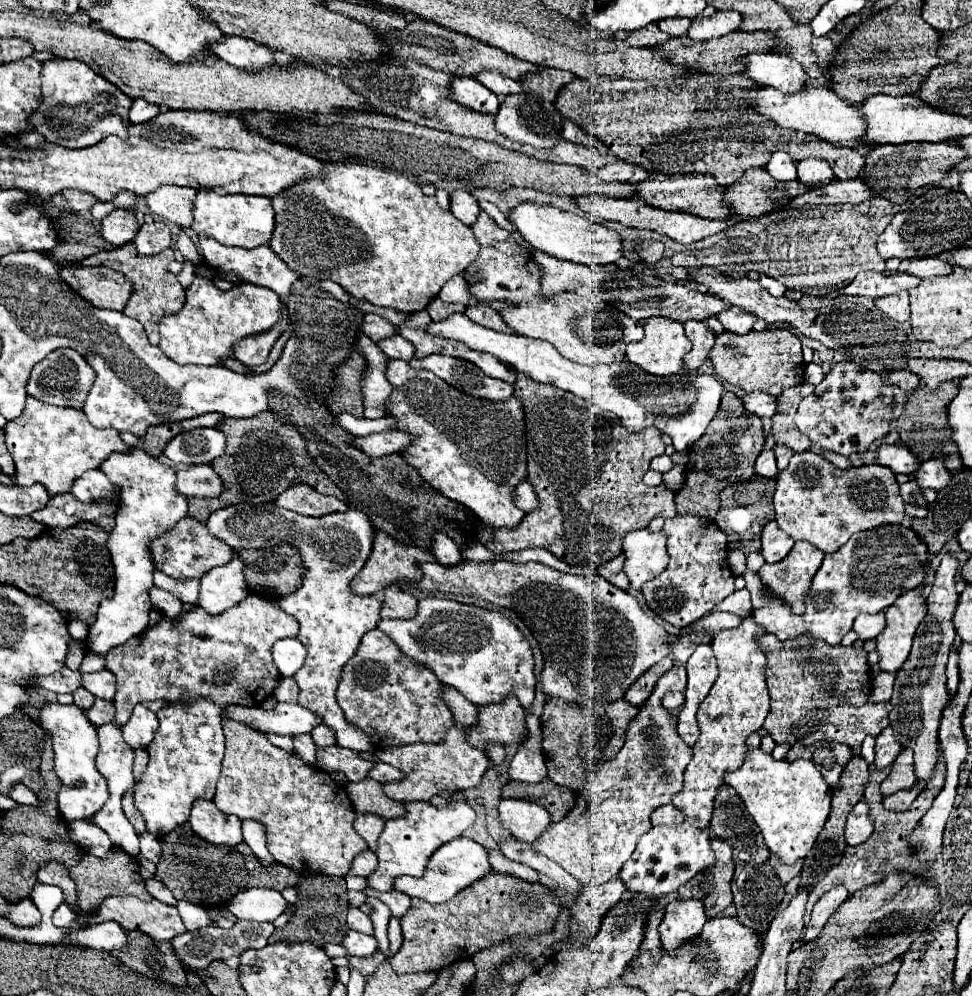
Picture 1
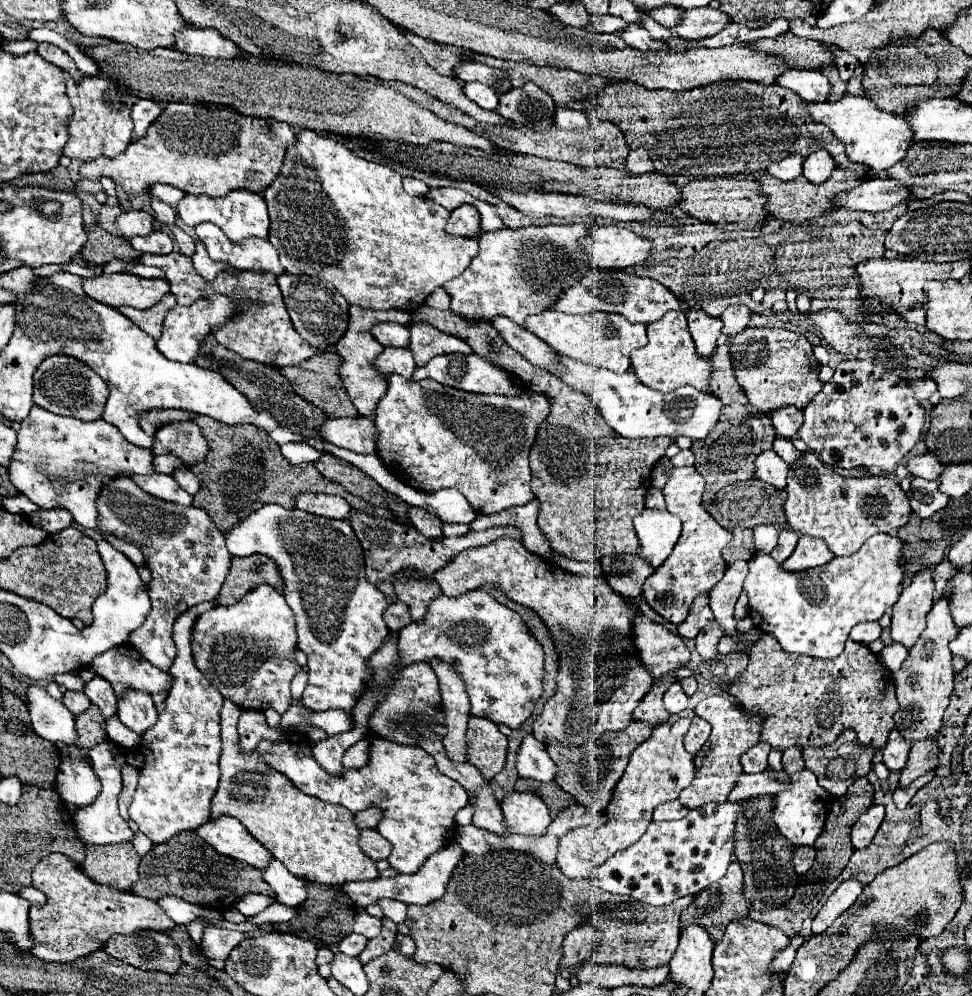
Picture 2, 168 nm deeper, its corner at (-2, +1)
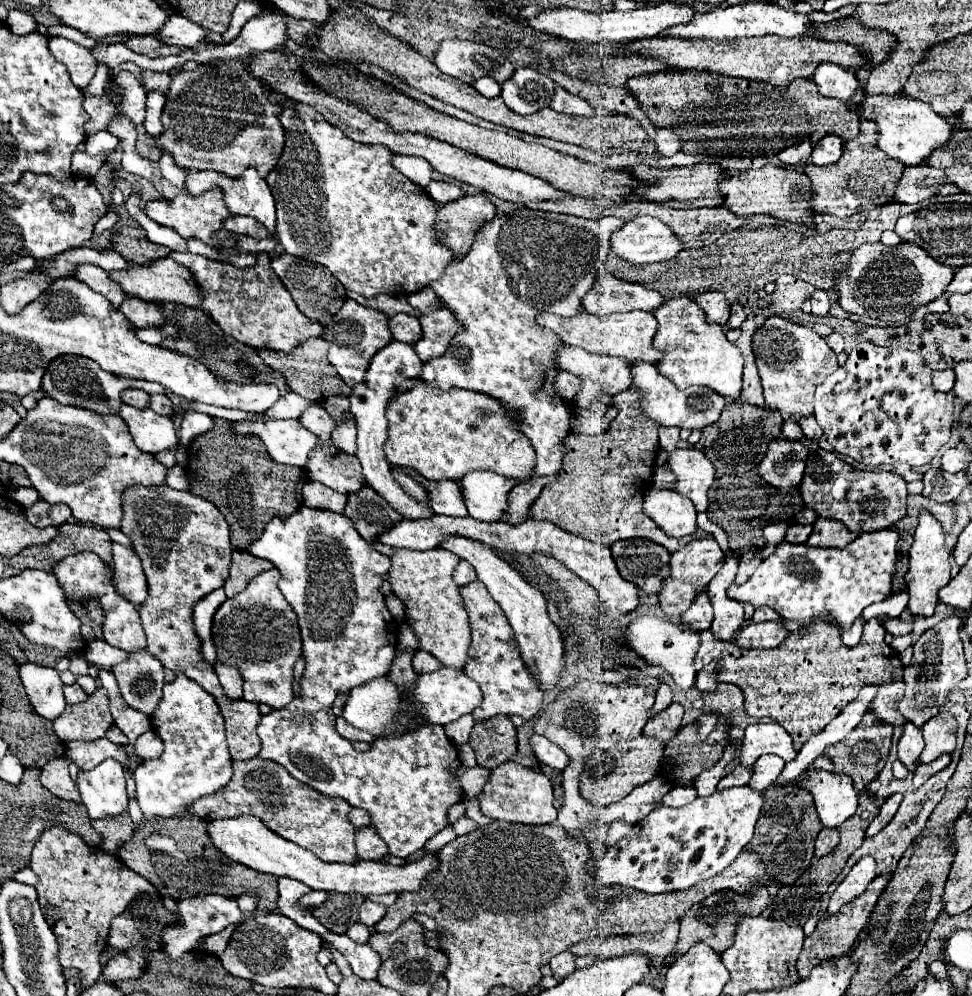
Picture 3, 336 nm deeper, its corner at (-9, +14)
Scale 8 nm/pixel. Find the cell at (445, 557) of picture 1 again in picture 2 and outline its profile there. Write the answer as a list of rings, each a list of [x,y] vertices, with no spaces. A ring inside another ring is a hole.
[[[420,507],[410,509],[410,521],[428,539],[442,539],[444,537],[444,533],[442,533],[444,523],[436,515],[430,515],[428,511],[424,511]]]

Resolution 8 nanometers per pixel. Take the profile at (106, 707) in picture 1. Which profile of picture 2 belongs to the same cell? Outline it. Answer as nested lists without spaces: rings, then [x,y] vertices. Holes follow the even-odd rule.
[[[90,705],[88,711],[76,717],[76,729],[78,729],[78,745],[82,749],[90,749],[102,739],[106,739],[106,721],[104,717],[100,717],[100,709],[96,709],[96,705]]]

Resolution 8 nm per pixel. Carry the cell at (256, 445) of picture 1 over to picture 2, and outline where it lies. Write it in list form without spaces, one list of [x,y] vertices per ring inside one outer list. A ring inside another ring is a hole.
[[[196,415],[194,421],[200,425],[202,435],[208,439],[210,453],[204,461],[194,463],[190,469],[202,481],[200,491],[194,495],[194,507],[204,509],[216,527],[226,533],[238,519],[250,515],[260,509],[264,503],[278,503],[286,509],[294,507],[294,497],[300,493],[330,493],[346,499],[354,511],[364,511],[368,515],[394,519],[394,513],[388,507],[374,507],[360,497],[352,497],[340,485],[324,479],[318,469],[310,463],[292,465],[282,453],[280,445],[264,433],[264,429],[256,429],[256,425],[224,425],[216,419]]]

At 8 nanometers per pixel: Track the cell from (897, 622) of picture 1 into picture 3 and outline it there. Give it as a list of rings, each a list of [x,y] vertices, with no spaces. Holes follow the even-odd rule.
[[[921,512],[919,514],[919,526],[915,530],[913,536],[913,546],[909,550],[909,572],[905,574],[905,582],[907,582],[907,590],[911,594],[909,600],[909,610],[915,616],[933,616],[933,610],[939,602],[937,592],[951,580],[949,572],[951,572],[951,550],[945,546],[945,534],[941,530],[941,524],[935,516],[929,516],[929,512]]]

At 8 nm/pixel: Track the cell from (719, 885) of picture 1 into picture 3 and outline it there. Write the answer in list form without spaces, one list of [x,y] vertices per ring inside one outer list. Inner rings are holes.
[[[759,886],[753,894],[755,896],[741,896],[737,892],[723,890],[705,898],[701,906],[693,906],[691,910],[687,910],[685,916],[681,918],[681,932],[675,944],[675,952],[671,952],[671,956],[663,960],[663,966],[671,966],[679,956],[689,952],[689,948],[697,942],[707,942],[717,954],[723,954],[735,940],[735,928],[739,924],[739,916],[759,916],[771,904],[771,898],[765,886]]]

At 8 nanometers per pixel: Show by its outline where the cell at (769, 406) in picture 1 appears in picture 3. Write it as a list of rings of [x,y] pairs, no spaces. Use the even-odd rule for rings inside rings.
[[[801,418],[801,420],[799,420],[799,424],[801,424],[801,428],[803,428],[805,438],[809,438],[809,440],[813,440],[813,442],[817,444],[817,442],[819,442],[819,438],[823,436],[823,430],[819,428],[817,420],[815,420],[815,418]]]

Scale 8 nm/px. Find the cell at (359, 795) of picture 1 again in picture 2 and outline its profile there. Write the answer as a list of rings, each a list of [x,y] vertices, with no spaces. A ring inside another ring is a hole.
[[[380,807],[362,809],[360,813],[356,813],[356,825],[360,829],[376,829],[382,815],[384,815],[384,809],[380,809]]]

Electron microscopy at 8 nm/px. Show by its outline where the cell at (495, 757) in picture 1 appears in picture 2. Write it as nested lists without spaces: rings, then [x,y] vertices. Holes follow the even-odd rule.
[[[470,717],[468,721],[468,763],[476,765],[490,781],[506,763],[508,739],[502,735],[494,721]]]

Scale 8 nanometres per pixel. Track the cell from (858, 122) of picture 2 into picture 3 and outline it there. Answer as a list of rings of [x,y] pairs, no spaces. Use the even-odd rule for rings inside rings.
[[[869,96],[867,104],[859,112],[865,118],[871,118],[879,126],[879,148],[895,160],[901,160],[905,166],[923,164],[937,148],[943,148],[953,138],[953,124],[947,118],[941,118],[929,104],[907,96]]]

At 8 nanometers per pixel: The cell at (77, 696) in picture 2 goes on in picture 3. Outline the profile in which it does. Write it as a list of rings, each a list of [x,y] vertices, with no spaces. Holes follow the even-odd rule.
[[[71,684],[71,686],[63,686],[63,696],[67,700],[67,704],[79,704],[87,698],[87,694],[83,692],[83,688],[79,684]]]

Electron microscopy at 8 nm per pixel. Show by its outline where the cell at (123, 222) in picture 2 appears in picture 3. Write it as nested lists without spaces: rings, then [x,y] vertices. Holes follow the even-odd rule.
[[[213,188],[213,190],[207,190],[205,194],[201,196],[191,196],[191,194],[179,194],[175,196],[173,200],[149,200],[145,204],[145,214],[149,218],[153,218],[157,224],[161,226],[169,226],[173,228],[179,236],[183,236],[185,240],[189,238],[197,238],[209,246],[217,246],[223,244],[221,238],[217,236],[219,230],[223,230],[223,220],[227,220],[227,216],[233,216],[227,206],[225,206],[225,200],[223,200],[223,190],[221,188]]]

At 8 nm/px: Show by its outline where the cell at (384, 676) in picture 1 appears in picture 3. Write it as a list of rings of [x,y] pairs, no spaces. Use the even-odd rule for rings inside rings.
[[[415,652],[413,668],[419,670],[419,674],[435,672],[435,670],[439,670],[439,666],[441,666],[441,662],[439,662],[435,656],[431,656],[431,654],[427,654],[427,652]]]

